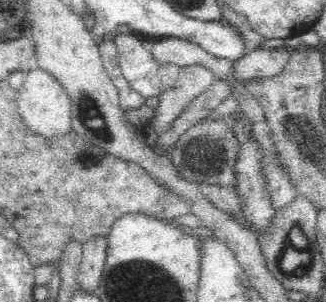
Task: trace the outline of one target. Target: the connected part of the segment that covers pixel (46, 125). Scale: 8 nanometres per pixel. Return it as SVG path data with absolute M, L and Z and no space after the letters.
M41 69L31 70L24 75L24 81L17 90L17 104L25 126L41 137L57 137L71 133L72 102L67 90L50 74Z

